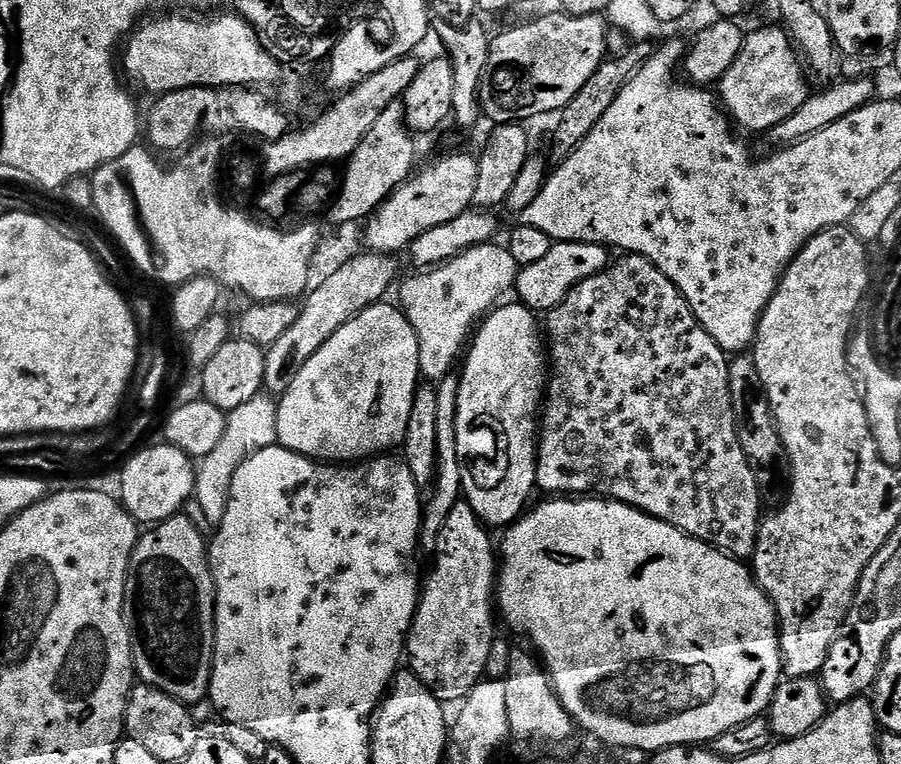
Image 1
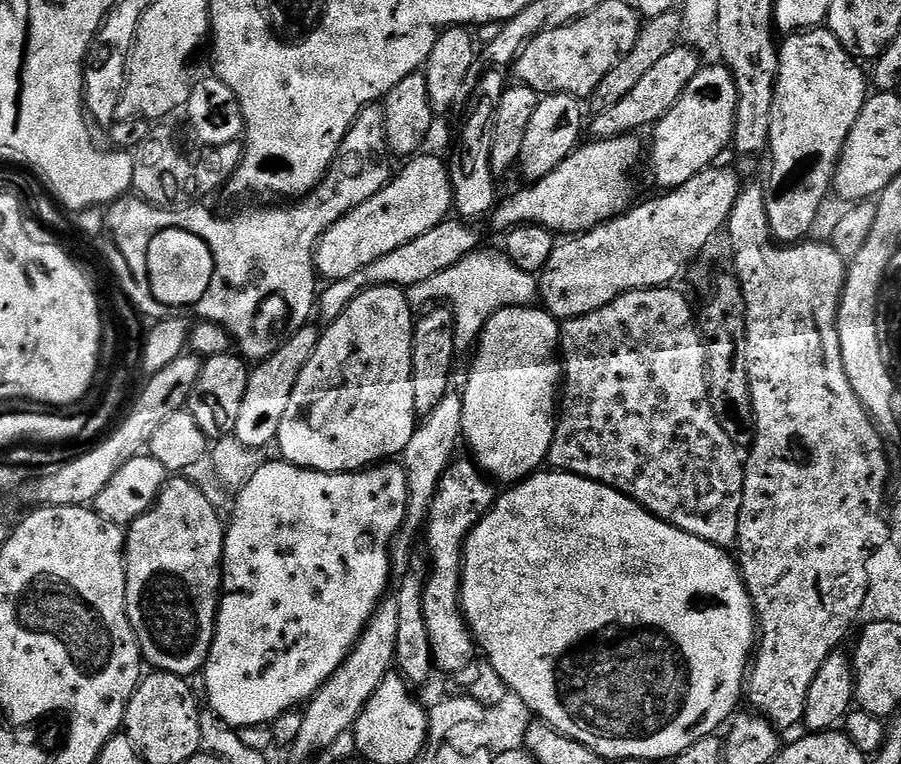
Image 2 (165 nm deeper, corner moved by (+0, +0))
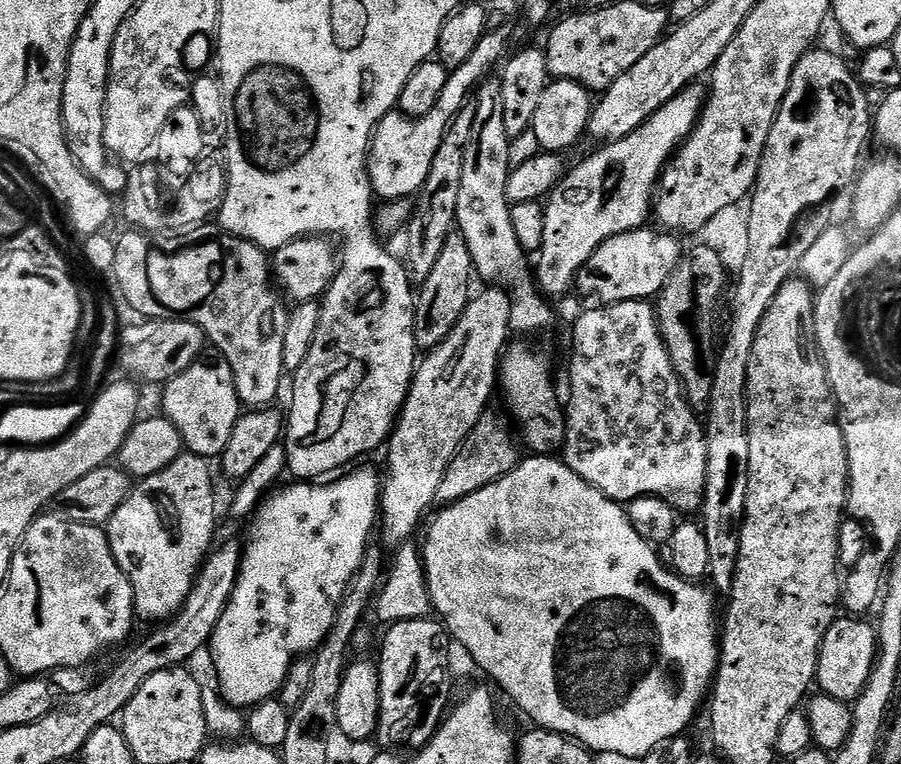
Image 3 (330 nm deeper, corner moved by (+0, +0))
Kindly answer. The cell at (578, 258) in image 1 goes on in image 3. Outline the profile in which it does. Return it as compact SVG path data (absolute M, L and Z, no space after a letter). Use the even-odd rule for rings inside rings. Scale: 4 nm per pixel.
M645 226L623 232L602 242L602 246L594 250L590 262L580 272L578 288L581 290L579 291L593 292L594 295L601 296L604 304L648 300L655 297L664 288L670 274L674 274L680 261L682 247L680 248L676 240L679 239L667 231Z

